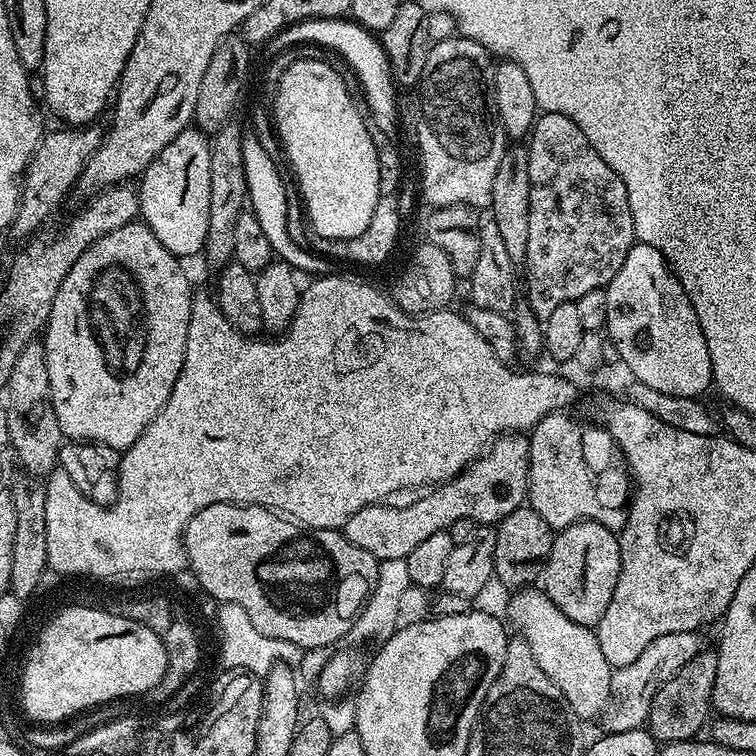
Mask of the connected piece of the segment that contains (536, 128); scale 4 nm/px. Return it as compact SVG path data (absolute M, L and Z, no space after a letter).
M541 111L526 140L530 170L530 239L524 264L528 268L528 297L532 313L543 322L559 304L571 304L590 290L604 288L618 274L636 240L634 218L626 198L626 186L604 159L586 142L586 134L566 114Z

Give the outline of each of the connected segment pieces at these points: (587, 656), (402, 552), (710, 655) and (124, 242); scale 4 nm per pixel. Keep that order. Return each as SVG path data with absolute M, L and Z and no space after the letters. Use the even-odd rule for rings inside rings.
M532 588L513 594L512 601L508 604L508 616L510 624L510 619L512 619L511 627L513 629L516 627L520 631L517 632L519 639L527 642L530 650L533 651L534 662L538 662L538 666L542 666L542 674L546 674L546 678L550 678L550 682L554 682L554 686L558 686L558 690L562 690L566 702L572 707L577 717L584 722L592 719L595 721L609 704L613 671L602 654L602 646L598 646L595 631L581 624L570 622L570 618L566 618L566 614L562 614L562 610L558 610L558 606L554 606L554 602L550 602L550 598L545 596L543 591L536 589L535 592Z
M505 434L488 445L483 456L468 465L453 480L445 480L433 487L429 496L408 504L405 508L391 508L391 503L368 504L349 518L342 531L354 546L370 550L376 559L402 559L430 534L443 532L458 518L473 520L478 526L495 526L506 514L525 503L528 495L528 436Z
M701 650L692 660L686 662L673 677L670 677L658 690L650 706L646 727L657 742L673 740L690 740L697 735L700 727L705 727L709 719L714 678L718 672L716 653L712 650Z
M133 222L98 237L70 266L66 278L58 286L58 294L52 303L46 331L42 336L46 350L46 370L50 370L50 394L54 414L58 418L60 429L64 431L69 441L105 444L117 450L129 448L148 429L149 422L166 406L174 390L174 382L178 382L178 374L182 370L186 354L186 338L192 321L194 288L188 285L188 276L180 269L180 264L178 257L170 250L166 250L166 246L162 246L162 242L154 238L152 231L143 222Z

